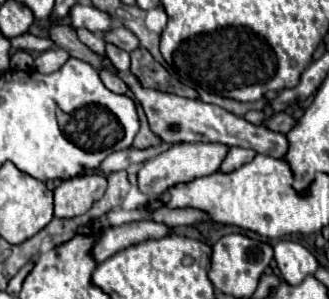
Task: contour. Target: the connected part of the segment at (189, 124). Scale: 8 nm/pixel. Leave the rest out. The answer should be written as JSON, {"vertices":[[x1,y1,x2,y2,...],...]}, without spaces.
{"vertices":[[121,73,121,79,131,87,131,91,135,93,135,99,143,105,145,115,151,123,151,129,159,135,161,141,167,141,167,143,213,143,213,141,217,141,227,147,233,147,233,145,247,147,247,149,253,149,257,153,263,153,263,155,269,155,275,159,279,159,287,153,285,135,267,131,265,125,247,123,245,119,231,115,229,111,225,111,217,105,203,103,199,99,185,99,185,97,155,91,155,89,143,89,139,85,139,81,127,73]]}

